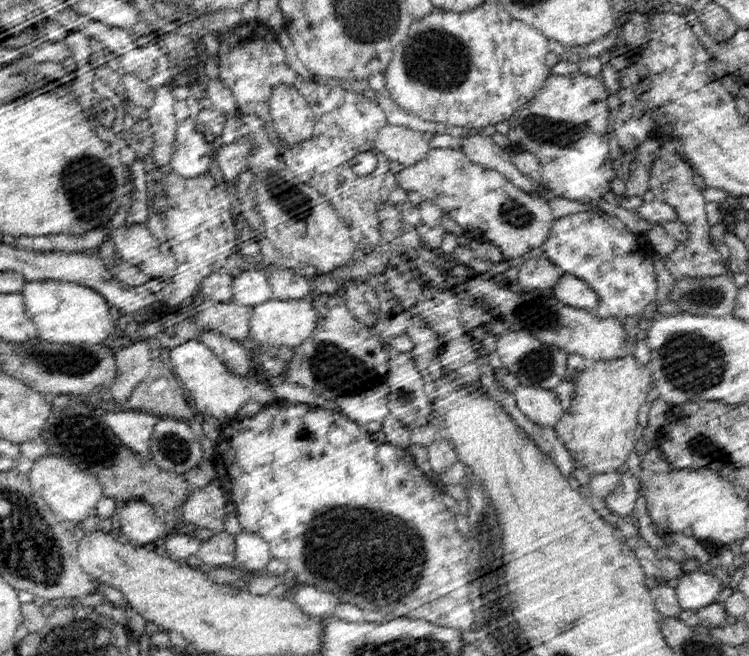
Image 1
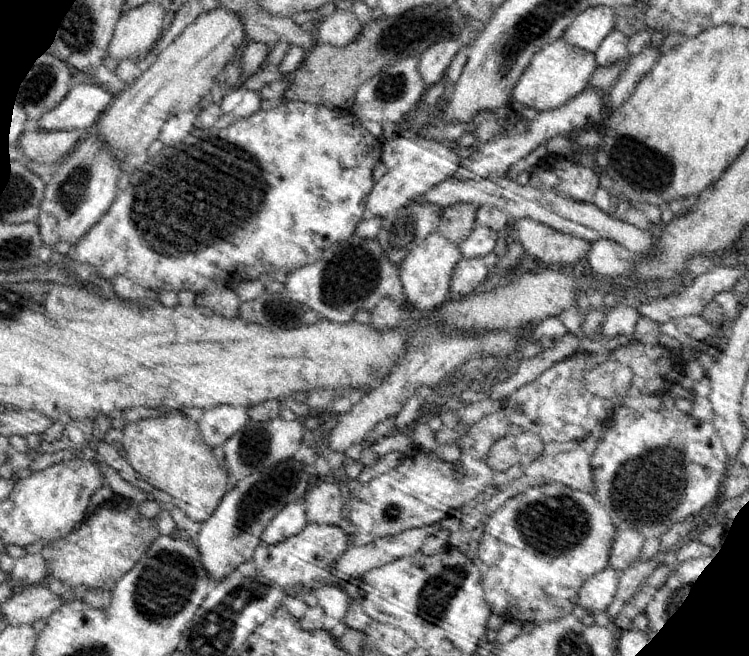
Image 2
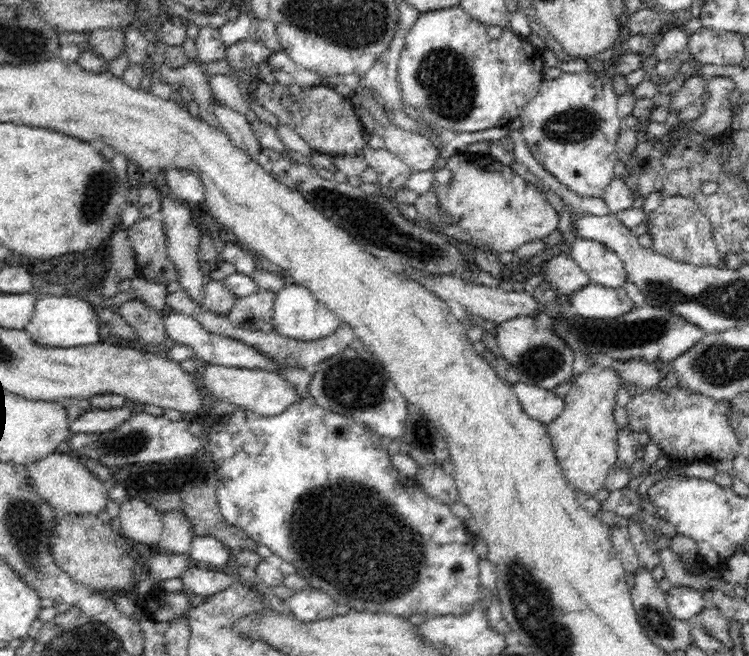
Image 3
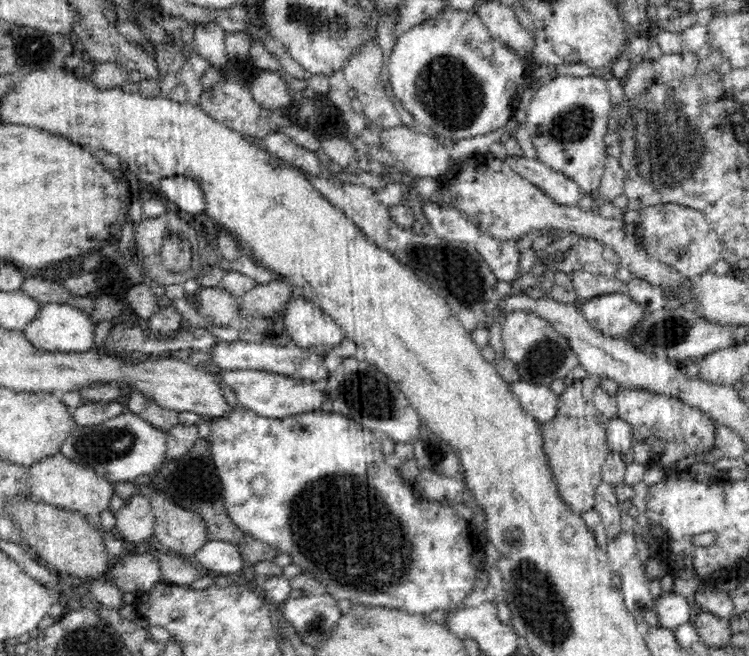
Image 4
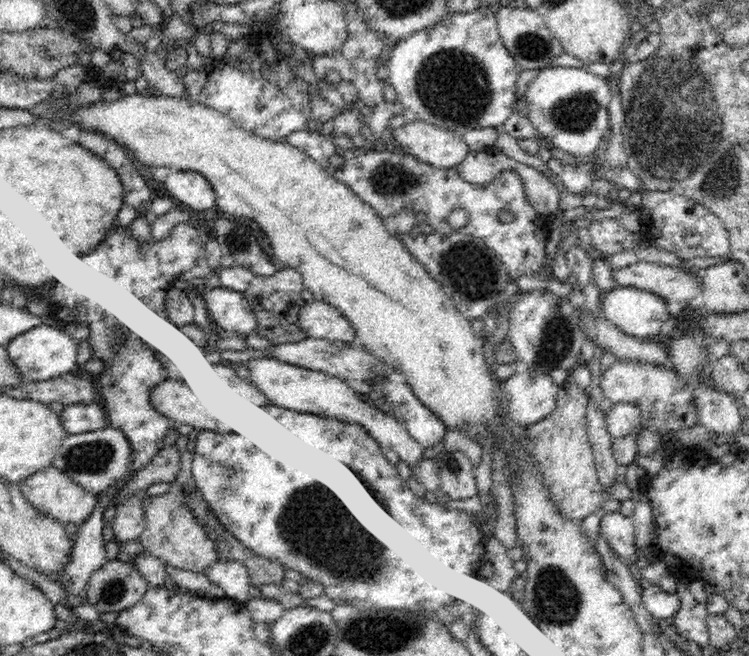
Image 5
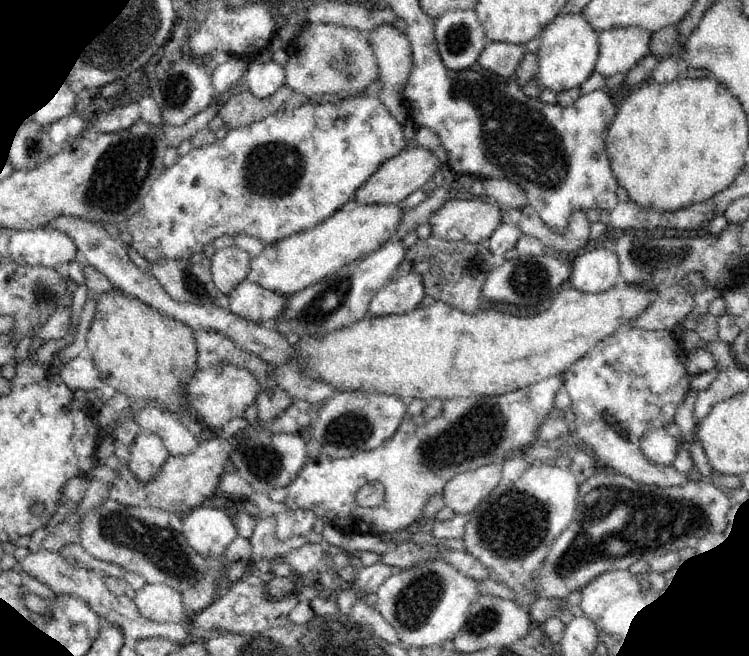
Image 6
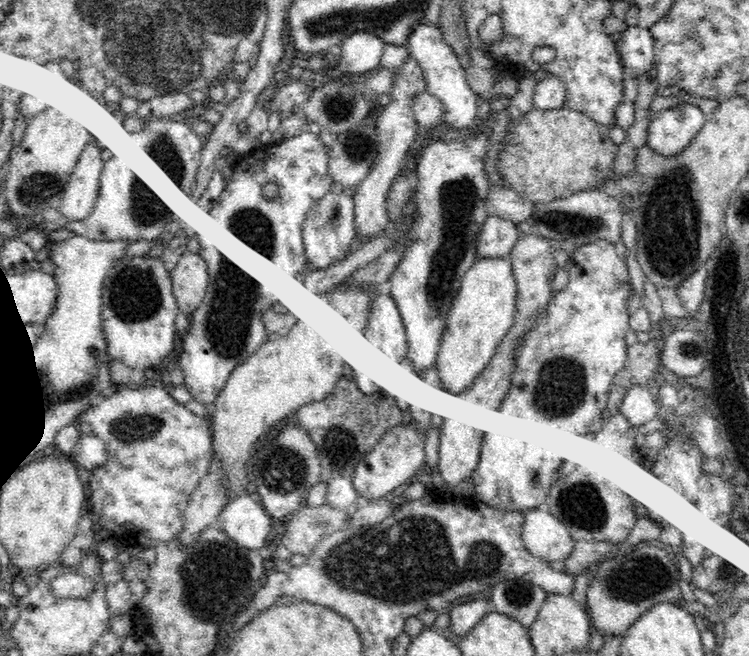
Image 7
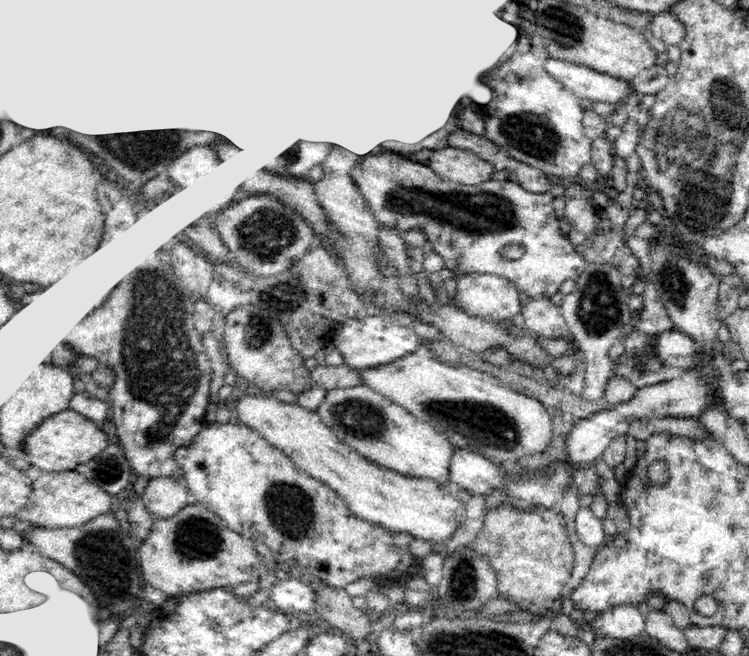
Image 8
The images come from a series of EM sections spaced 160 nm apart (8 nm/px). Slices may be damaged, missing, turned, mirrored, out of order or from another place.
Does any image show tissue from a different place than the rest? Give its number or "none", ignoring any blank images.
none

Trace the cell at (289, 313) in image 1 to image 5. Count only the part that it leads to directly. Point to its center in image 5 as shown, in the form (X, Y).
(319, 321)

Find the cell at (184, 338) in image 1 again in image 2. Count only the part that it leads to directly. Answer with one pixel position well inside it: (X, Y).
(456, 222)

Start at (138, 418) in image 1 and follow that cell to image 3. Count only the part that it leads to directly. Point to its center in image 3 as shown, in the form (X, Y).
(95, 421)

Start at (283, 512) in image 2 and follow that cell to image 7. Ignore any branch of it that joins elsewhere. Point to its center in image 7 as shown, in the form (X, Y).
(360, 51)

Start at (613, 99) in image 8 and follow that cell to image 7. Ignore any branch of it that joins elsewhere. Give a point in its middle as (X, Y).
(80, 196)

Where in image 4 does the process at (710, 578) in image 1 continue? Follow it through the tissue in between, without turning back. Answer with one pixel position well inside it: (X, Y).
(673, 609)

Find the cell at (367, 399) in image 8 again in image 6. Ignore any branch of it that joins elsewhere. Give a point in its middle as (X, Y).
(295, 263)

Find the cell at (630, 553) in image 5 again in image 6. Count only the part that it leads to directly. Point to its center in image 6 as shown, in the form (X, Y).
(78, 374)

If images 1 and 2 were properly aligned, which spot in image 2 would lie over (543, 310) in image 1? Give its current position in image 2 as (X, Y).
(298, 479)

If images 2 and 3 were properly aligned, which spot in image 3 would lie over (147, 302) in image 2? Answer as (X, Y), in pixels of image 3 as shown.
(477, 533)

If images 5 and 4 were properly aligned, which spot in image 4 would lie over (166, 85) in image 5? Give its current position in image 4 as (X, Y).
(160, 92)

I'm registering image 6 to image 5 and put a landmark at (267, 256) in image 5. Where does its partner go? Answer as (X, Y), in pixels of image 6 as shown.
(497, 286)

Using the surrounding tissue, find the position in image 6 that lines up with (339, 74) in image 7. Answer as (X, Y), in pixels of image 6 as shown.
(230, 533)

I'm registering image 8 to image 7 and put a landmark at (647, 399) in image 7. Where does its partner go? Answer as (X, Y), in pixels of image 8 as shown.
(282, 601)

